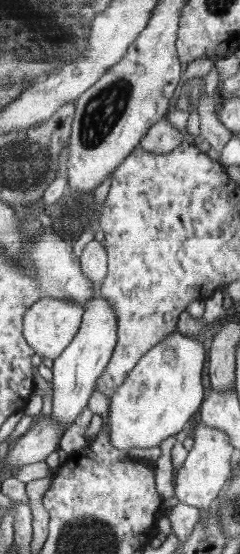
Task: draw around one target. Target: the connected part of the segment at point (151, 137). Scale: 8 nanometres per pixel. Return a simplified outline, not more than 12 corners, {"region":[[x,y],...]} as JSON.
{"region":[[163,118],[140,145],[152,154],[170,154],[185,131]]}

